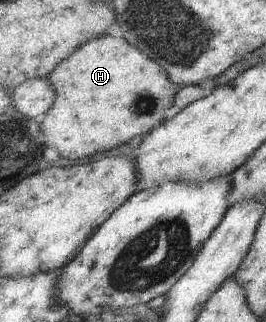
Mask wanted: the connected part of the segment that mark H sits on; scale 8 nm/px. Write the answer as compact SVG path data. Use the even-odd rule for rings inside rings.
M117 33L98 37L70 55L48 81L56 91L52 109L40 120L46 143L66 159L84 159L110 151L161 125L166 109L176 105L179 86L142 49Z

